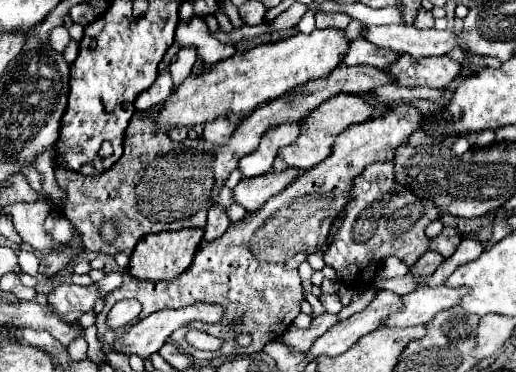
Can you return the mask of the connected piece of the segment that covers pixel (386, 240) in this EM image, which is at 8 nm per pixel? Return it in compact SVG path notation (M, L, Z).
M384 161L384 163L372 163L368 165L362 175L358 175L352 181L352 189L350 189L350 199L344 207L344 215L340 217L340 225L338 231L330 243L330 247L324 253L324 263L328 267L332 267L338 273L338 279L350 287L366 287L372 281L372 275L376 271L376 265L386 259L388 255L398 257L402 263L406 263L408 267L412 267L418 259L426 251L440 251L444 257L450 257L452 251L458 247L458 239L428 239L424 235L424 229L428 223L432 221L440 221L442 219L442 211L436 207L434 201L430 199L418 199L412 191L408 191L406 187L400 187L396 177L394 177L394 163L392 161Z

